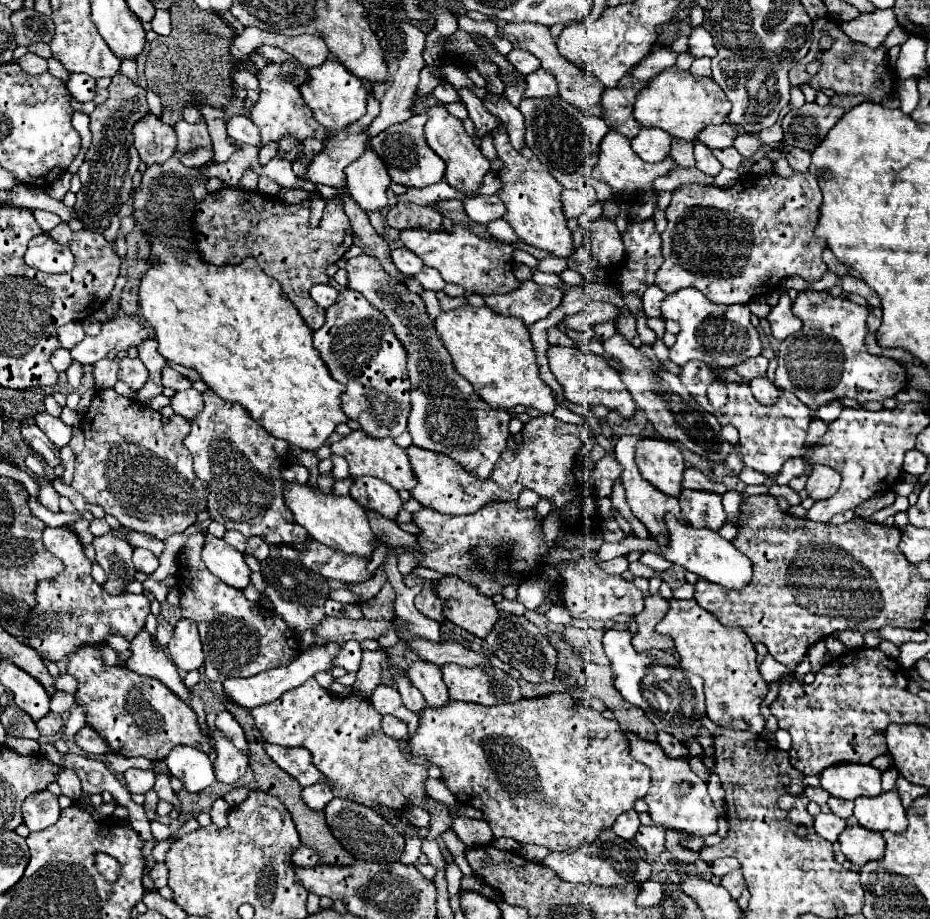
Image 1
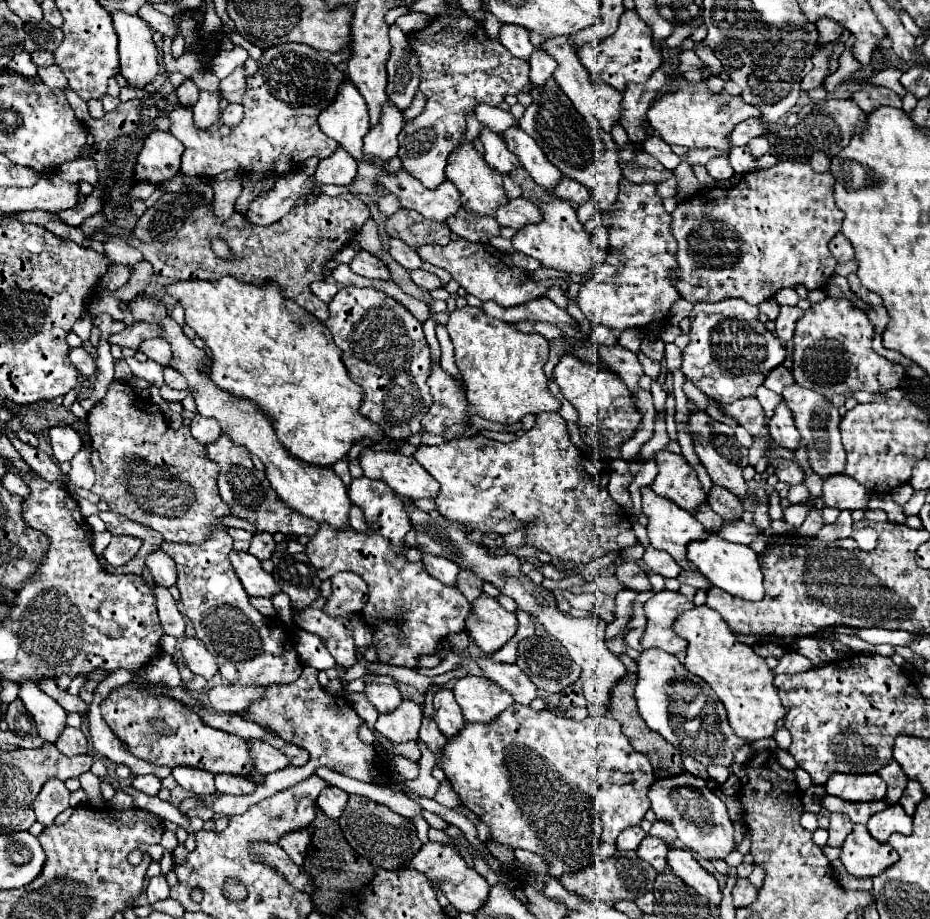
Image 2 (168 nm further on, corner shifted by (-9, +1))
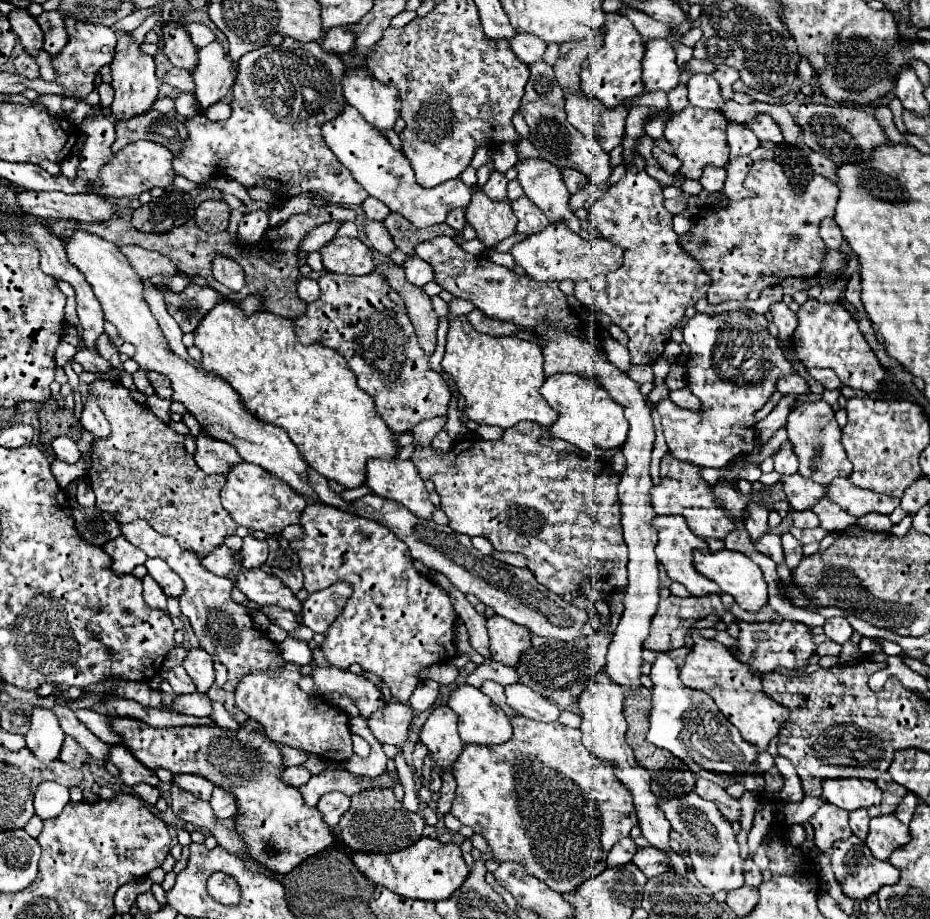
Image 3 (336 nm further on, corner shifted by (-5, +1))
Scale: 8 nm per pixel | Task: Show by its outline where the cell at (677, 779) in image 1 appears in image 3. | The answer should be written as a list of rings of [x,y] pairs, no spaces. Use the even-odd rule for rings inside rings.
[[[695,791],[683,793],[681,797],[659,797],[657,805],[671,821],[671,827],[681,835],[681,839],[689,845],[691,865],[695,877],[709,891],[717,893],[719,889],[737,889],[743,885],[743,859],[739,857],[739,847],[735,841],[735,833],[731,823],[721,815],[715,803],[699,797]]]

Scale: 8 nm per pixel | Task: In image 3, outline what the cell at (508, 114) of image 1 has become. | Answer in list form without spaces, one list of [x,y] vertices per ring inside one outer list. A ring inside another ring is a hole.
[[[519,159],[517,179],[523,185],[525,195],[541,207],[551,223],[565,219],[573,231],[581,231],[581,221],[569,209],[569,191],[561,179],[561,171],[545,159]]]

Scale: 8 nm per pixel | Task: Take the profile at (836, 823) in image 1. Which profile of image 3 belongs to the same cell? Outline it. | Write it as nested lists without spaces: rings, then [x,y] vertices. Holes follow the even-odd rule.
[[[825,803],[809,819],[809,823],[815,829],[815,845],[823,853],[829,851],[835,841],[851,837],[851,829],[849,829],[849,823],[847,823],[847,811],[841,811],[839,807],[833,807],[831,803]]]

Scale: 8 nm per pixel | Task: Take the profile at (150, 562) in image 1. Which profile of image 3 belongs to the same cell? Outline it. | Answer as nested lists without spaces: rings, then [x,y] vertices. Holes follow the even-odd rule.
[[[147,559],[145,567],[147,567],[149,575],[163,587],[165,595],[179,597],[183,593],[183,581],[163,559]]]

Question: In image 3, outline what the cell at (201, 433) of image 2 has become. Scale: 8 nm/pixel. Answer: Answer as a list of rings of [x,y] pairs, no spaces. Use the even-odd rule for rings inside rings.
[[[199,431],[199,435],[195,437],[195,443],[197,443],[195,461],[209,475],[227,473],[233,463],[241,461],[235,447],[231,447],[229,443],[221,441],[221,439],[215,439],[207,431]]]

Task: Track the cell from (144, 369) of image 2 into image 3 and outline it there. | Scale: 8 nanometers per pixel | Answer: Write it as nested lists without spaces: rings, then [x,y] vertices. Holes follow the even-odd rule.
[[[145,369],[135,371],[135,373],[133,373],[133,381],[135,381],[135,387],[137,387],[139,391],[143,391],[145,395],[153,395],[153,387],[151,387],[151,383],[149,383],[149,379],[147,379],[147,371],[145,371]]]

